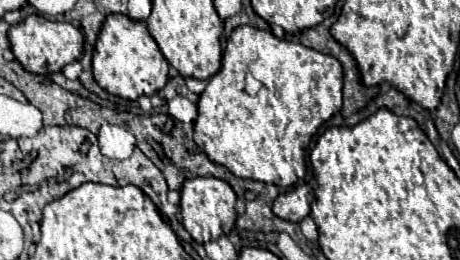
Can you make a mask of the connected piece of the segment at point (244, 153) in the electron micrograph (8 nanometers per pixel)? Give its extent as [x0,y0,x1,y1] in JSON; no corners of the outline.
[194,25,342,187]

